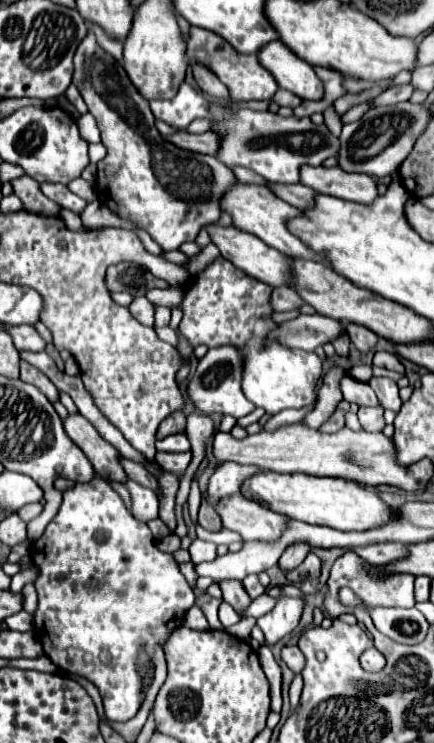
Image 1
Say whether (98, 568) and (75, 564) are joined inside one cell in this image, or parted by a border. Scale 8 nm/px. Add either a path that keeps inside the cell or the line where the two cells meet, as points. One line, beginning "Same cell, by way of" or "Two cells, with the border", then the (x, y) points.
Same cell, by way of (92, 562)

